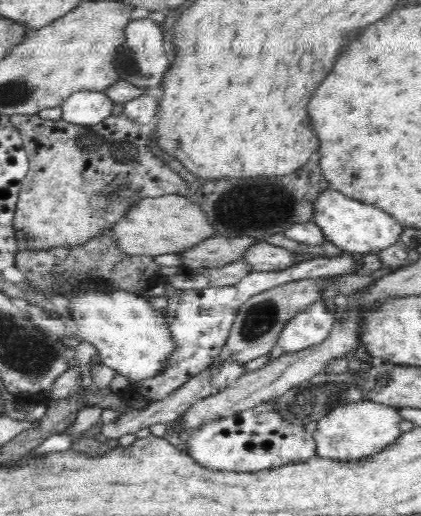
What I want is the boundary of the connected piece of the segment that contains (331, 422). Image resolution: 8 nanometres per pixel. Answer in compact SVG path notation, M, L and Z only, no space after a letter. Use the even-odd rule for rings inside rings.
M372 400L336 407L327 413L326 417L317 421L318 426L313 433L318 456L347 465L368 461L370 457L378 456L378 453L382 453L402 436L402 420L403 417L394 410L394 406L386 406Z

